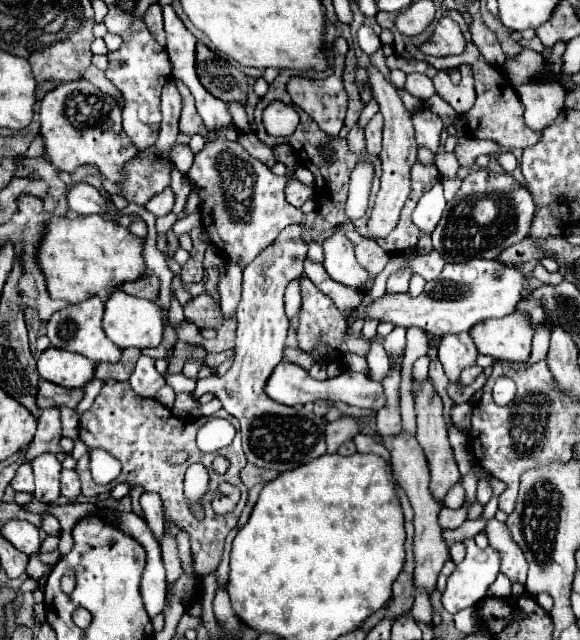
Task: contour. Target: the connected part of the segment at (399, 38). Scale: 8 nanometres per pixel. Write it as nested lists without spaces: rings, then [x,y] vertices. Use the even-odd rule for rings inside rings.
[[[468,27],[462,29],[464,31],[464,37],[466,37],[466,49],[464,53],[460,55],[448,55],[448,57],[430,57],[430,55],[422,55],[416,47],[416,41],[412,41],[410,37],[406,35],[400,35],[396,29],[394,29],[394,51],[400,55],[400,57],[406,57],[406,59],[418,59],[418,61],[426,61],[430,65],[434,65],[438,71],[440,69],[446,69],[446,67],[452,67],[452,65],[470,65],[472,67],[472,73],[474,73],[474,85],[478,97],[474,107],[464,115],[466,117],[466,123],[468,127],[492,127],[492,141],[496,141],[500,147],[504,149],[524,149],[524,147],[530,147],[534,143],[540,141],[542,133],[538,131],[532,131],[526,123],[524,123],[524,107],[522,107],[522,101],[518,99],[516,91],[510,87],[510,83],[506,81],[506,77],[502,75],[500,69],[496,69],[494,65],[486,63],[480,55],[480,51],[474,47],[472,39],[470,39],[470,33],[468,33]]]

